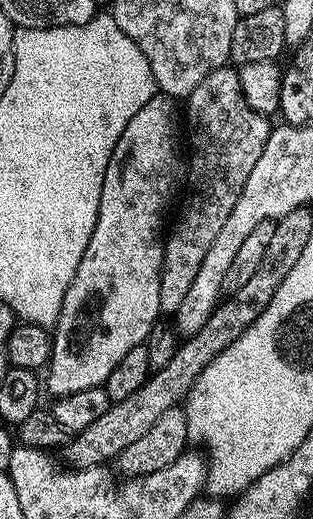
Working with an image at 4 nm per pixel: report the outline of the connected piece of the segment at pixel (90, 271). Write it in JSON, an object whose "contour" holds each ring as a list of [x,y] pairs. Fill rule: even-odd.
{"contour":[[[158,93],[127,121],[127,129],[123,129],[123,137],[117,139],[115,153],[111,153],[111,161],[107,165],[107,173],[103,177],[103,193],[99,197],[99,217],[95,221],[95,229],[91,233],[91,241],[87,245],[87,253],[83,253],[83,261],[79,261],[79,269],[63,297],[61,306],[61,315],[57,318],[53,336],[53,358],[50,359],[47,368],[47,374],[44,376],[43,387],[46,392],[49,391],[53,397],[64,397],[74,395],[80,391],[86,391],[92,387],[99,387],[108,384],[114,378],[119,361],[131,353],[131,349],[142,346],[150,338],[159,316],[162,314],[160,307],[160,275],[164,269],[164,253],[167,240],[167,226],[165,227],[165,214],[169,211],[169,206],[173,203],[173,198],[177,195],[177,182],[183,179],[183,151],[177,148],[177,107],[172,98],[164,93]],[[137,138],[141,138],[141,163],[136,163],[132,159],[133,150],[137,147]]]}

